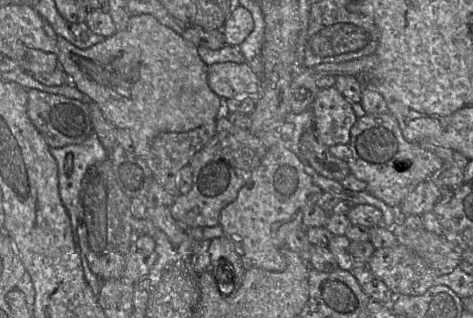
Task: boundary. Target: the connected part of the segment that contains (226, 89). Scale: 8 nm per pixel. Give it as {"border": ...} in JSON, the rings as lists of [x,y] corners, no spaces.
{"border":[[[224,62],[208,66],[208,85],[223,99],[256,97],[261,92],[261,80],[247,62]]]}

